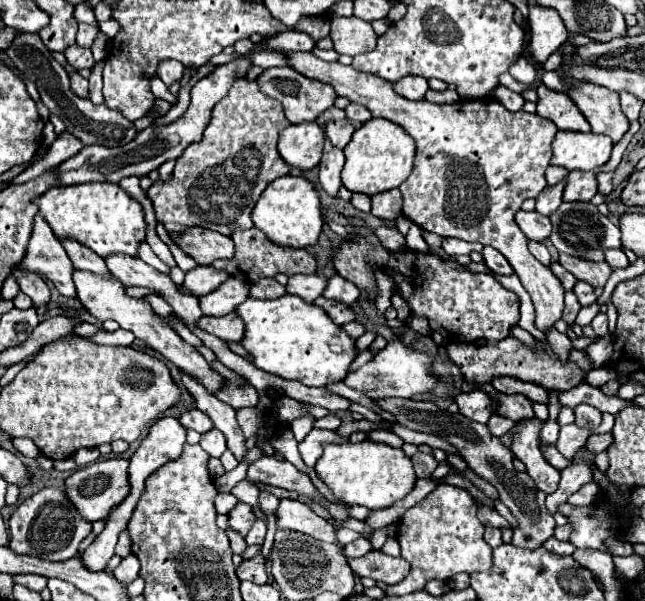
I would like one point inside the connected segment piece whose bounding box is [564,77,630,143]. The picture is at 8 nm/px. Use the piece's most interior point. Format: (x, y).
(600, 106)

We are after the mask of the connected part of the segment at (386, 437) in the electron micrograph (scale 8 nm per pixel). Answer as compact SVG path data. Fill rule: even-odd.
M370 431L368 439L372 439L372 441L380 441L380 443L386 443L386 445L390 445L390 447L402 447L402 445L404 445L404 441L402 441L398 435L390 433L390 431Z

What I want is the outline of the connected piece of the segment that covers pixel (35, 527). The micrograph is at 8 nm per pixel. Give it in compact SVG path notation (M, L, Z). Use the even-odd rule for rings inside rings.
M44 487L26 499L10 517L10 549L14 553L40 557L48 561L66 561L78 555L78 545L92 531L92 523L86 521L66 497L64 491Z

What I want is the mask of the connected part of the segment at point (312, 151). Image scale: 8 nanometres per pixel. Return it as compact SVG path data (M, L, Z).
M302 121L290 125L280 133L278 153L282 159L300 171L312 169L320 163L324 145L324 131L316 121Z

